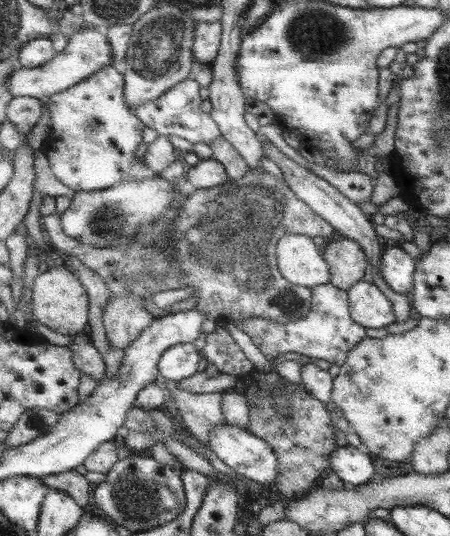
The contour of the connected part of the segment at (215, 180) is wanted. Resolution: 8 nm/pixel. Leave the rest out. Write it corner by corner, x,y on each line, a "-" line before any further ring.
215,157
201,159
185,177
189,186
197,190
216,188
230,180
227,166

